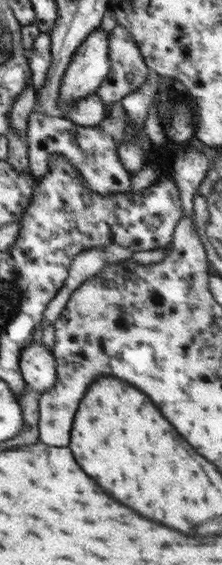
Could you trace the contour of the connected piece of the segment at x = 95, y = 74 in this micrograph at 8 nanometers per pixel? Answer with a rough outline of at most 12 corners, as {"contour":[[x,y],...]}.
{"contour":[[97,27],[73,55],[57,99],[60,116],[109,77],[109,33]]}

